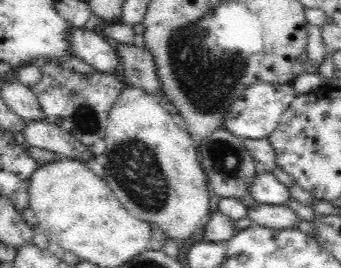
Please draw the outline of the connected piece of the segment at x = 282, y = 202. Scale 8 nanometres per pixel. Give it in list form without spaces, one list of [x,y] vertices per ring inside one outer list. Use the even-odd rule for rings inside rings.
[[[265,172],[265,174],[257,174],[257,178],[253,180],[251,188],[251,198],[257,204],[267,204],[267,206],[287,206],[291,200],[289,188],[285,184],[281,184],[273,172]]]

